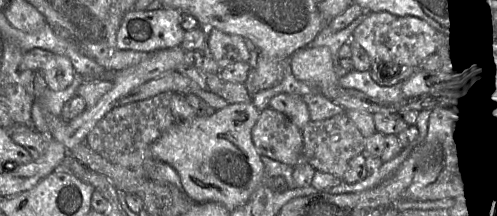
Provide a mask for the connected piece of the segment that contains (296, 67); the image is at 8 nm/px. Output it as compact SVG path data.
M304 47L291 56L291 70L301 82L315 87L330 100L336 96L340 77L335 72L334 61L328 47Z

